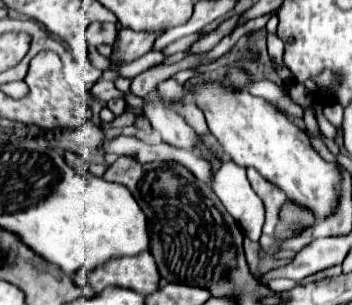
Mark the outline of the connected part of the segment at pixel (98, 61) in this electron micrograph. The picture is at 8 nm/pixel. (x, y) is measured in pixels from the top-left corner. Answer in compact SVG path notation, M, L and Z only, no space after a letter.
M92 45L88 47L88 57L90 57L90 63L92 63L96 69L100 69L100 71L110 71L110 61L108 61L106 57L102 57Z

